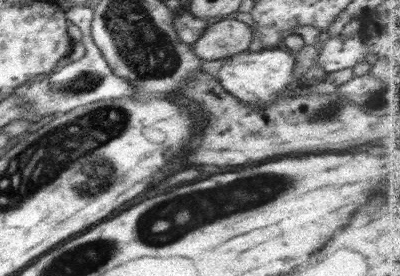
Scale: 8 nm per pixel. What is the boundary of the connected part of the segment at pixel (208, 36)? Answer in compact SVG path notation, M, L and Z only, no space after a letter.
M213 20L191 50L203 60L229 58L248 50L253 40L252 27L241 20Z

